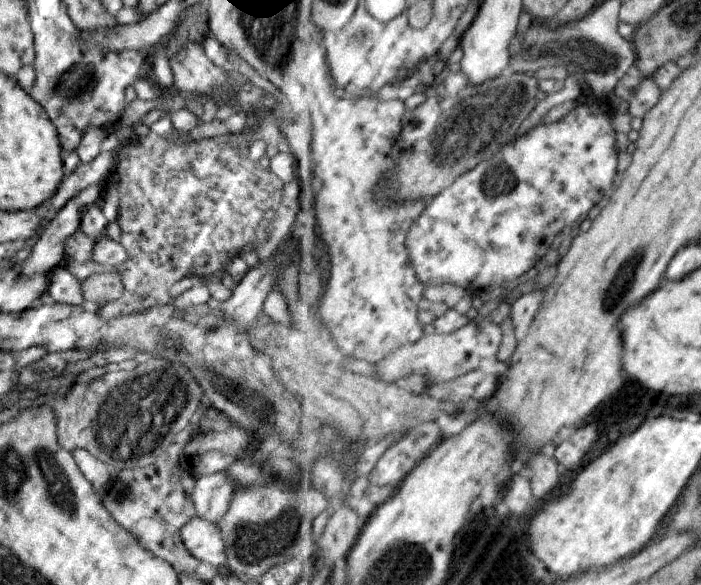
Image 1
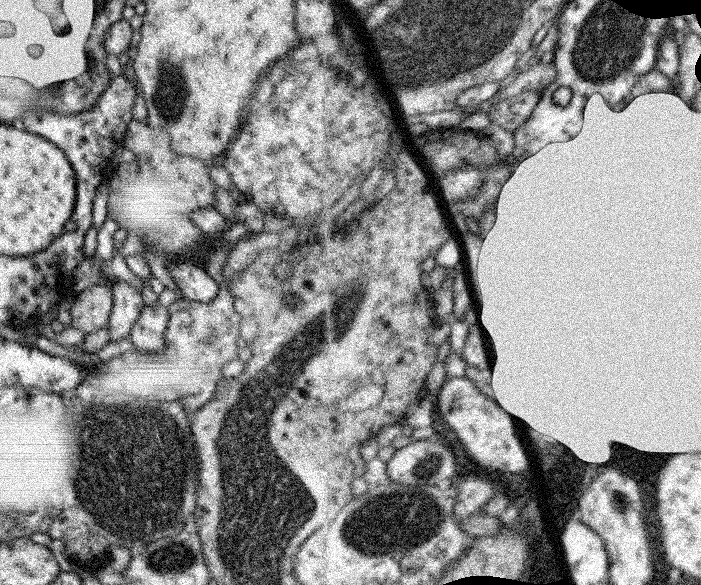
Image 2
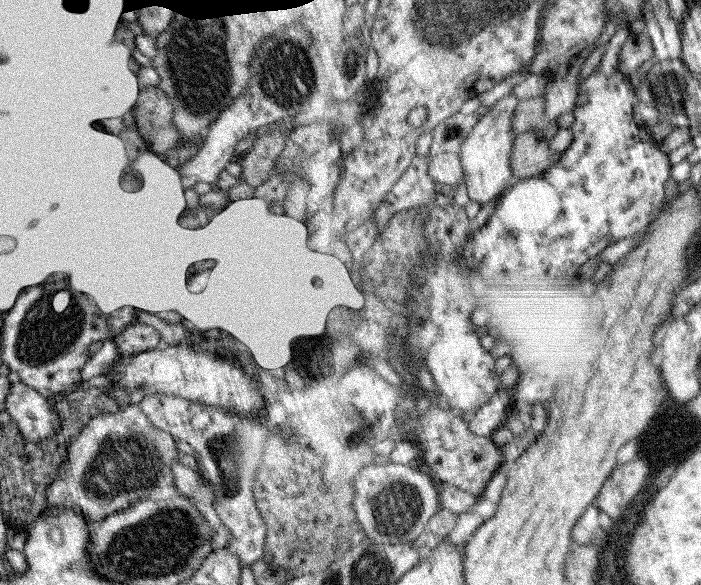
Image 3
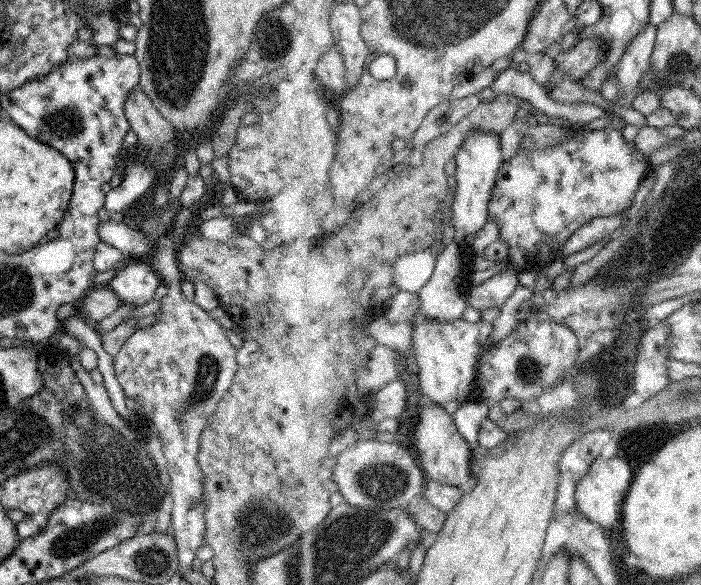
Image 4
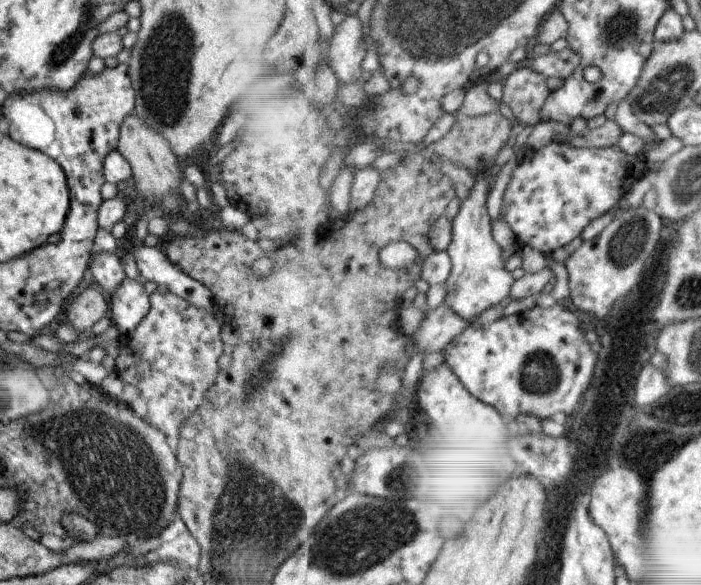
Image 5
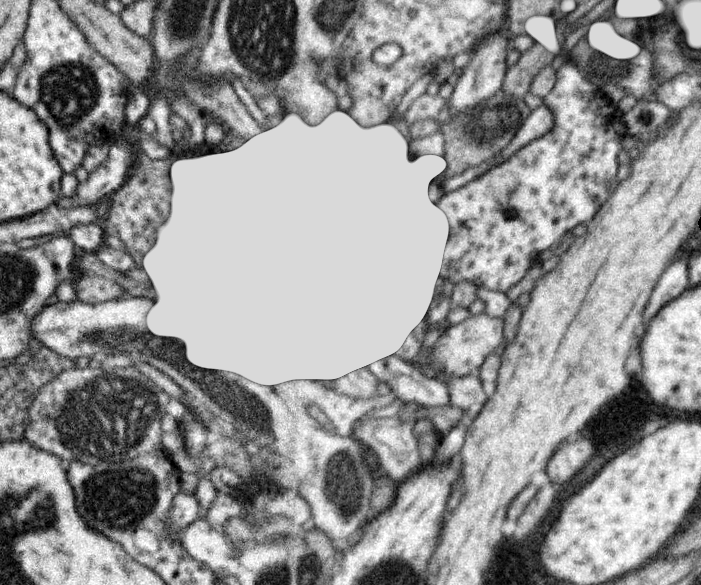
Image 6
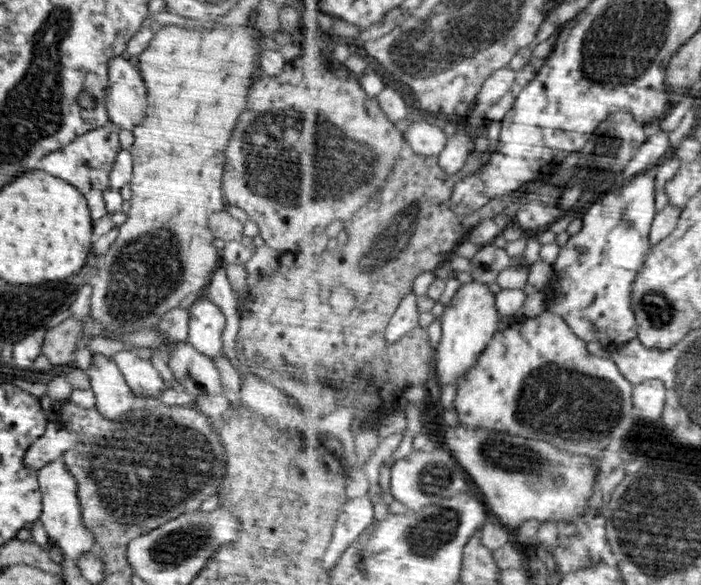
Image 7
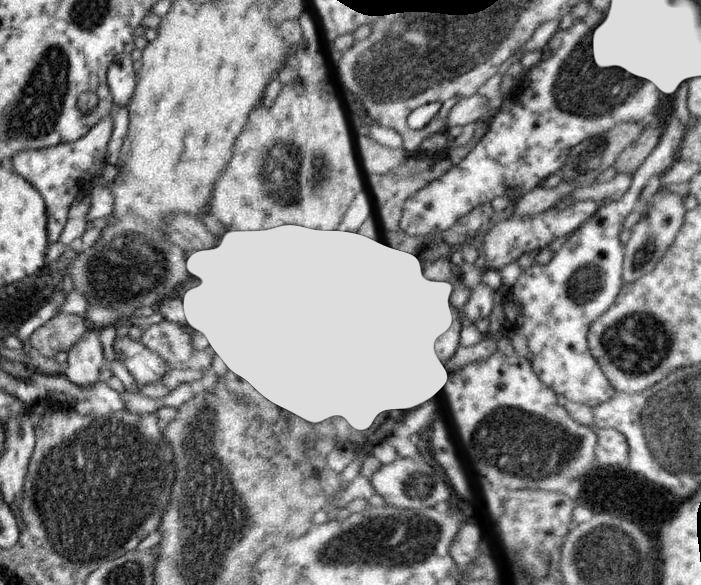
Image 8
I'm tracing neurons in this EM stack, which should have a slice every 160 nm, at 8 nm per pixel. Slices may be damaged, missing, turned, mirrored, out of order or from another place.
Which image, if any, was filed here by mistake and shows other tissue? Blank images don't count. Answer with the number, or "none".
none

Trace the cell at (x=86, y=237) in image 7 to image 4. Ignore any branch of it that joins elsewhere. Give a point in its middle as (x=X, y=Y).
(x=8, y=192)

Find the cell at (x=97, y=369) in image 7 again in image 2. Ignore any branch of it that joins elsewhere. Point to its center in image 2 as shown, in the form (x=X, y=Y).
(x=126, y=300)

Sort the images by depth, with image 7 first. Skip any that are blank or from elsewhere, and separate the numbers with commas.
7, 8, 2, 5, 4, 3, 6, 1

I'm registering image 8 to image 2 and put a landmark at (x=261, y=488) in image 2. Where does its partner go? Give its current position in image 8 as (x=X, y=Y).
(x=210, y=509)

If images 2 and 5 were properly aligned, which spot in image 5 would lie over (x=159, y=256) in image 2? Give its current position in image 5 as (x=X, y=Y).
(x=146, y=263)

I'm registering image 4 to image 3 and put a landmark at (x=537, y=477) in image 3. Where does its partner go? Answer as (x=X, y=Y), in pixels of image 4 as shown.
(x=505, y=457)

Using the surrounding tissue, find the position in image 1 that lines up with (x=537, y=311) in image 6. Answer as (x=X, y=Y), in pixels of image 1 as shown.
(x=546, y=307)

